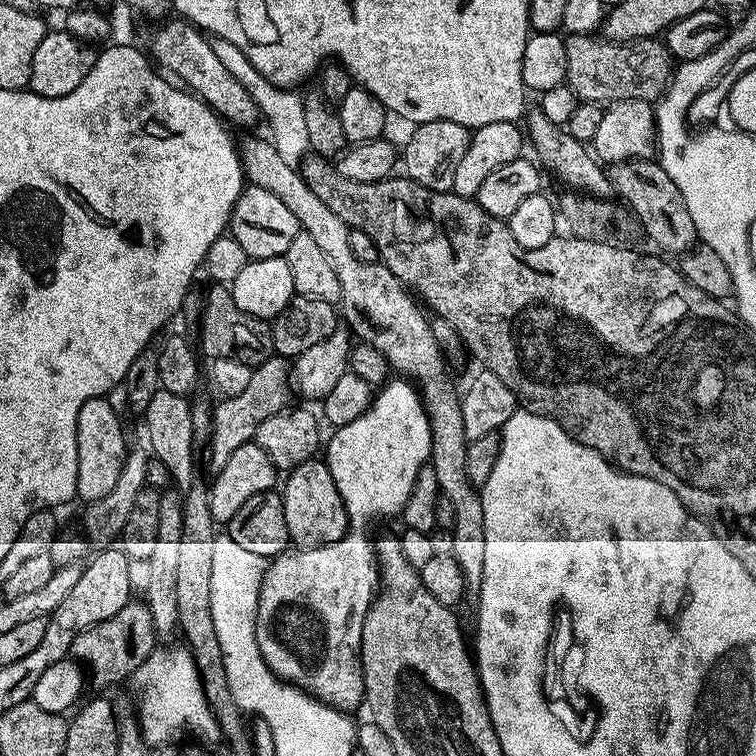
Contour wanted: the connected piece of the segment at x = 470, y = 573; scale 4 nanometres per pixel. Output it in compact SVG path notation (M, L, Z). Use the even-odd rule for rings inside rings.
M252 136L244 145L239 145L238 151L244 165L245 181L254 186L262 186L262 190L270 190L274 198L279 198L287 206L288 212L298 218L301 229L308 232L314 242L318 242L330 266L334 266L334 274L338 274L340 300L348 303L360 319L356 324L356 332L360 335L357 337L363 343L374 346L374 350L378 350L378 354L382 354L382 358L388 361L389 369L396 371L397 368L400 371L397 373L411 378L418 385L432 439L430 472L436 476L439 495L454 510L454 522L450 529L453 540L451 557L456 560L462 580L464 576L472 590L479 589L482 582L482 562L486 560L480 492L472 489L472 484L464 473L468 468L470 442L462 426L461 397L452 389L452 380L444 369L444 360L427 318L412 305L413 297L386 265L381 262L360 261L351 252L347 242L349 226L304 184L299 171L293 165L282 162L278 150L274 150L267 139L259 140Z

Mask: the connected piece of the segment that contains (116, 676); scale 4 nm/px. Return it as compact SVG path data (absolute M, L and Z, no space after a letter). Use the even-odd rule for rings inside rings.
M129 602L112 618L79 632L72 643L70 656L73 661L83 665L88 676L92 675L94 683L116 684L119 680L127 681L133 672L144 665L154 651L156 639L158 633L146 604Z

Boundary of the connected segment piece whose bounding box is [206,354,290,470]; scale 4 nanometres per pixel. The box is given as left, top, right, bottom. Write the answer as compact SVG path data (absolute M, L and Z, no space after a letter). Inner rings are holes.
M279 354L269 356L261 364L252 368L252 374L242 393L223 397L220 404L211 411L211 431L206 437L208 444L208 464L212 470L218 470L238 450L238 446L251 441L256 435L256 428L266 418L282 410L280 404L280 381L285 381L290 366L287 359Z

